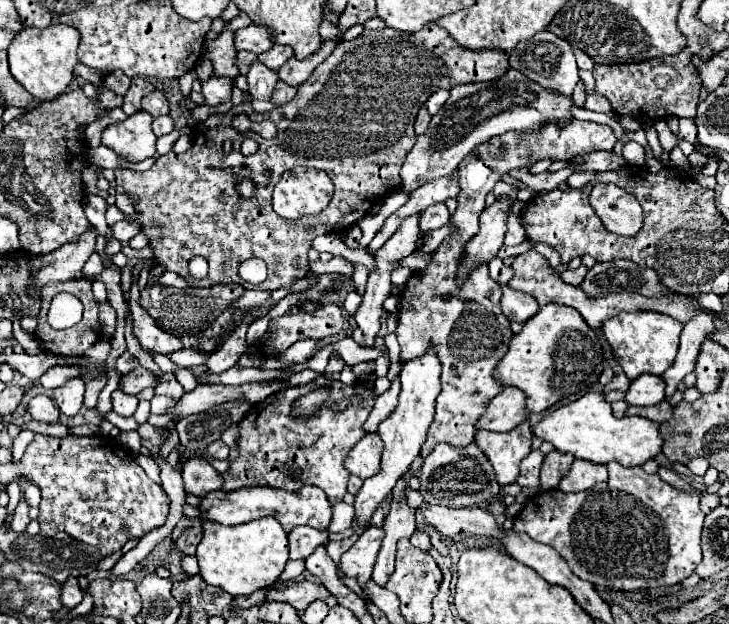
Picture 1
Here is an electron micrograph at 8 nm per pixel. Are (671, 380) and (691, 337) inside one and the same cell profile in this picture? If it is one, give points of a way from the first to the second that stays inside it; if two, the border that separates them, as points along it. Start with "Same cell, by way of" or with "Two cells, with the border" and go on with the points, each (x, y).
Same cell, by way of (683, 360)

